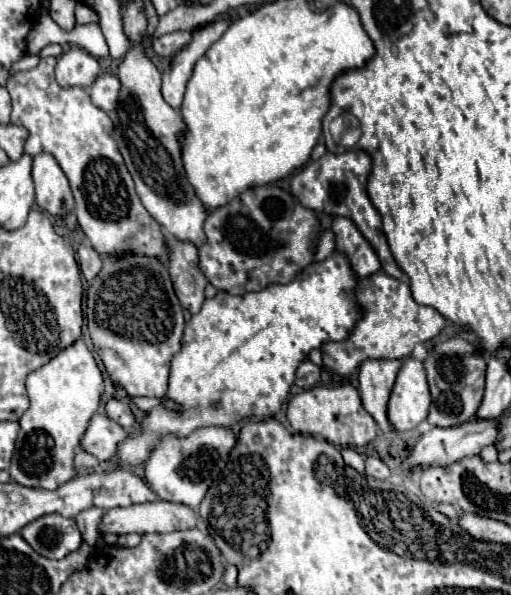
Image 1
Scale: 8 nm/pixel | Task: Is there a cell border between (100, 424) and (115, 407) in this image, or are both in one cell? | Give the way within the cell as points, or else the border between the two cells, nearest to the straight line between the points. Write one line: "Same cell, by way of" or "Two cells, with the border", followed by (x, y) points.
Two cells, with the border (102, 410), (109, 419), (112, 419), (115, 423), (131, 432)

